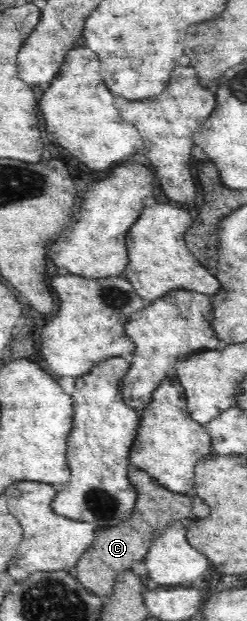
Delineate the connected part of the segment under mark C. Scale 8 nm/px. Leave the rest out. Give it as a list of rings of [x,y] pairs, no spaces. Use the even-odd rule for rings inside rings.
[[[133,464],[129,466],[129,475],[131,485],[139,494],[133,514],[124,520],[124,524],[106,529],[97,528],[91,548],[75,565],[75,578],[99,597],[109,598],[113,594],[118,574],[131,569],[135,563],[144,562],[153,541],[163,535],[171,521],[205,518],[209,514],[209,506],[199,496],[193,498],[186,493],[171,492]]]

